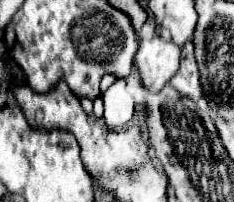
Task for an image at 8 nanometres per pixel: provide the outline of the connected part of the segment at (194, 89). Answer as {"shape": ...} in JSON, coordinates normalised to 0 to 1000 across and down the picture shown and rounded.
{"shape":[[[791,213],[774,243],[774,332],[731,381],[731,421],[791,480],[850,500],[868,480],[859,401],[850,401],[850,342],[825,282],[825,213]]]}

